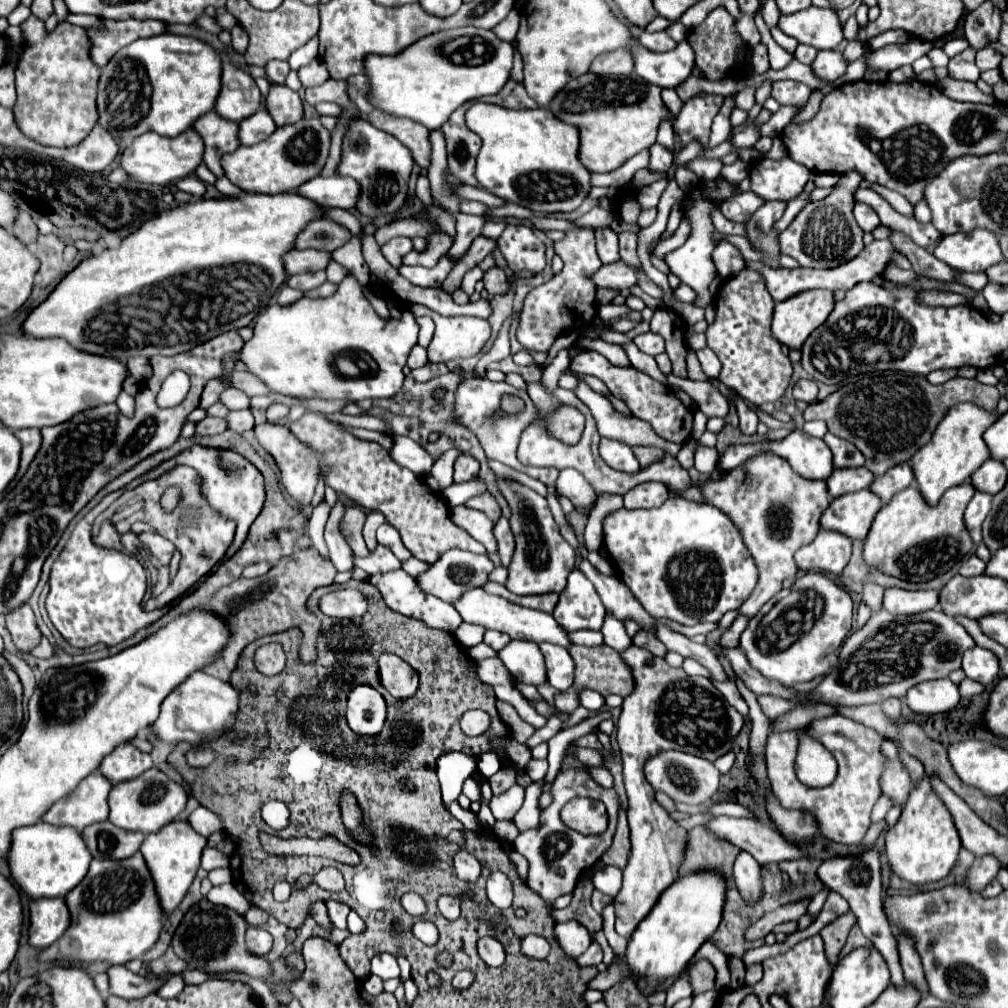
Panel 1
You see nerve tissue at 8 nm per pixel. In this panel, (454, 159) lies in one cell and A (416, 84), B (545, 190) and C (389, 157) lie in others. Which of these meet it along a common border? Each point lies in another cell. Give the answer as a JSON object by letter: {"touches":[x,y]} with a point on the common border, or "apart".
{"A":{"touches":[455,110]},"B":{"touches":[480,144]},"C":"apart"}

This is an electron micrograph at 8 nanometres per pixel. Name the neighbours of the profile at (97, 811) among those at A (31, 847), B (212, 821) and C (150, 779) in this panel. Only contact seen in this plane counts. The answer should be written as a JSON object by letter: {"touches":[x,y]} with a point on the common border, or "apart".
{"A":{"touches":[61,825]},"B":"apart","C":{"touches":[108,802]}}

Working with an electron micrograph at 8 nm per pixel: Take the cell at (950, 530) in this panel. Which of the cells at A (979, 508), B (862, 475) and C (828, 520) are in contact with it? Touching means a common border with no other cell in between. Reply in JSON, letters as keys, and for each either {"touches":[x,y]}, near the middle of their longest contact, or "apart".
{"A":{"touches":[965,522]},"B":"apart","C":{"touches":[871,523]}}

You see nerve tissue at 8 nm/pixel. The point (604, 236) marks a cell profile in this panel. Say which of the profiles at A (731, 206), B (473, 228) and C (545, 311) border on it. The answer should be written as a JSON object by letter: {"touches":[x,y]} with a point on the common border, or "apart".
{"A":"apart","B":"apart","C":{"touches":[595,247]}}

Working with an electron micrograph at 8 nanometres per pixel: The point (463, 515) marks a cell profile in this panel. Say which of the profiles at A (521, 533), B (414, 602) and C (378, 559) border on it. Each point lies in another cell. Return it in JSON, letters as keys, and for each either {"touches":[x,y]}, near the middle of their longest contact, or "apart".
{"A":"apart","B":"apart","C":"apart"}

